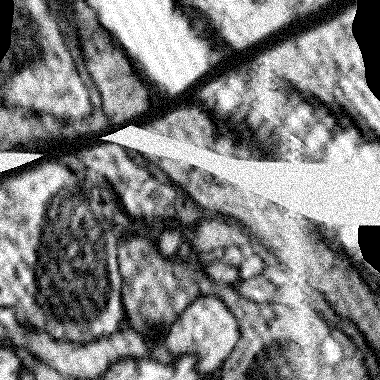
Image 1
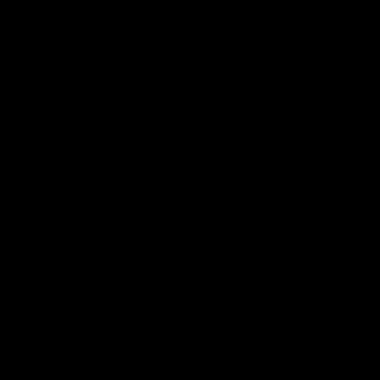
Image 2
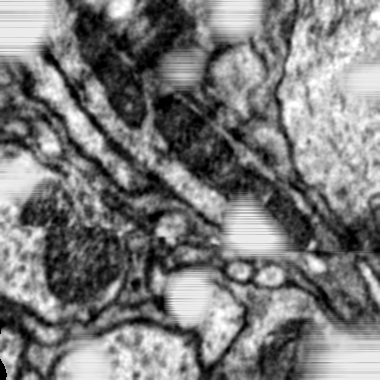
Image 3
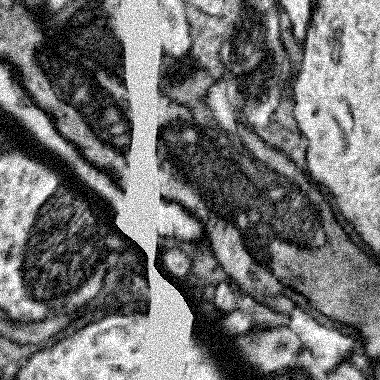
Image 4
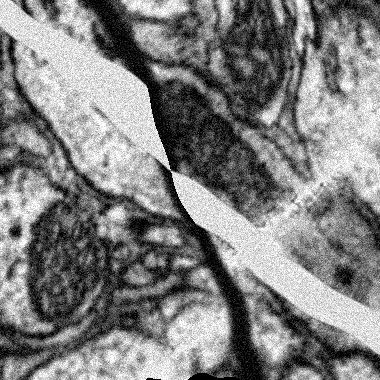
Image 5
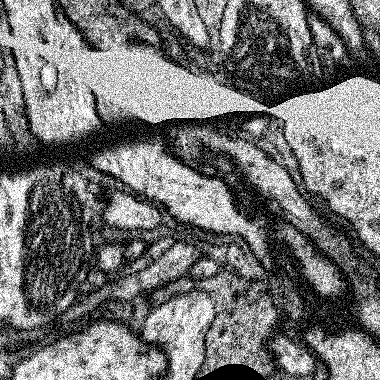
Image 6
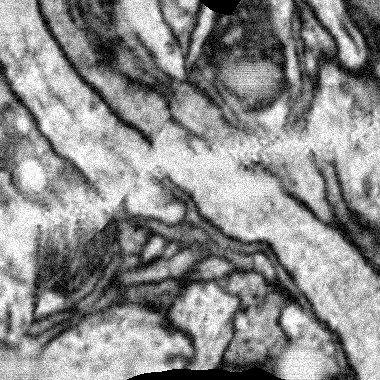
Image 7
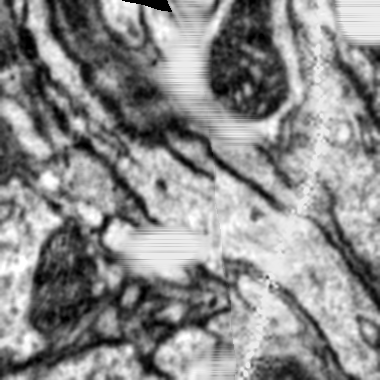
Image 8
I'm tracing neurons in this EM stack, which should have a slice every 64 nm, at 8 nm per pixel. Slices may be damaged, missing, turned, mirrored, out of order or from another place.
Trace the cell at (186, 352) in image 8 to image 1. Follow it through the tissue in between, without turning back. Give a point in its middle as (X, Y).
(208, 327)

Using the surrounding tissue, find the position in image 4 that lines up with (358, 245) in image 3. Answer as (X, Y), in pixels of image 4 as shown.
(367, 241)

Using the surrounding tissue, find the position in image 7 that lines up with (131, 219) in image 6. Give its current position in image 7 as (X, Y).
(162, 209)

